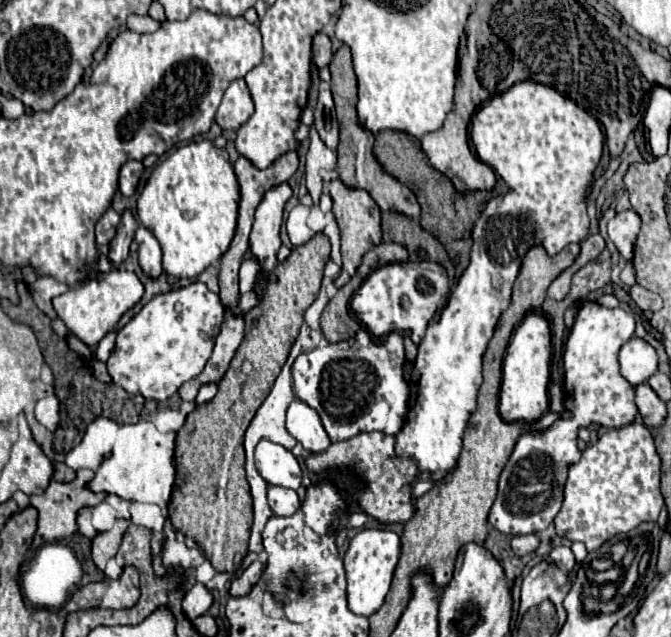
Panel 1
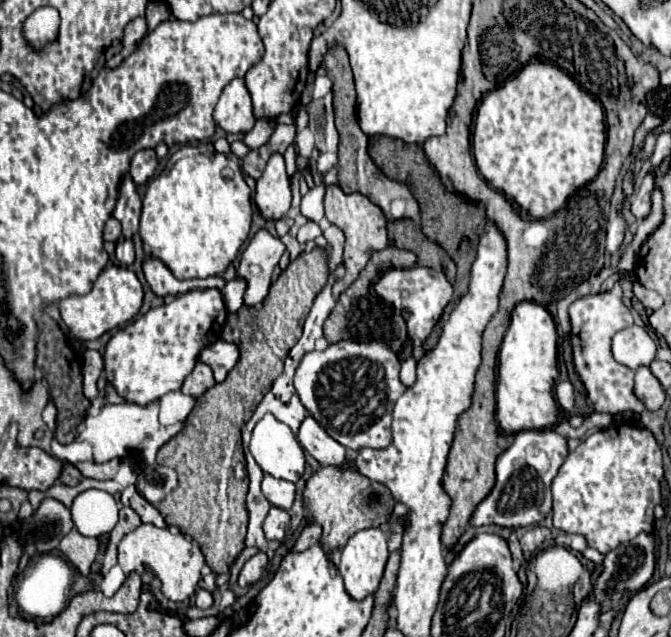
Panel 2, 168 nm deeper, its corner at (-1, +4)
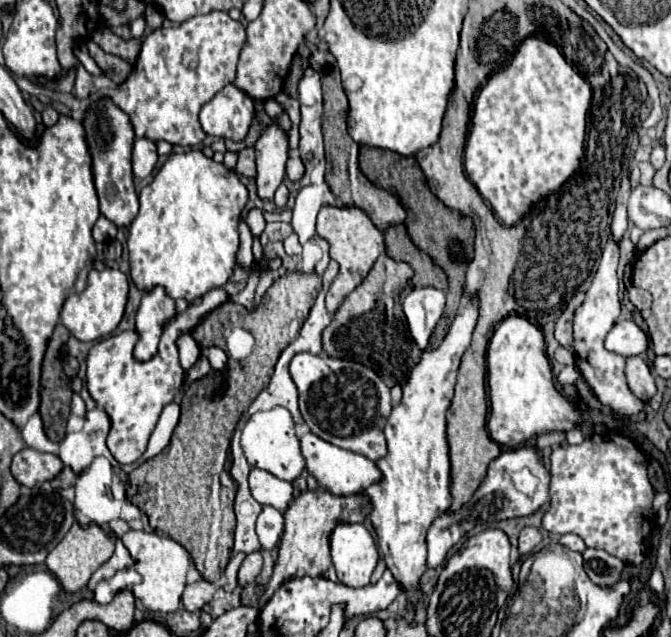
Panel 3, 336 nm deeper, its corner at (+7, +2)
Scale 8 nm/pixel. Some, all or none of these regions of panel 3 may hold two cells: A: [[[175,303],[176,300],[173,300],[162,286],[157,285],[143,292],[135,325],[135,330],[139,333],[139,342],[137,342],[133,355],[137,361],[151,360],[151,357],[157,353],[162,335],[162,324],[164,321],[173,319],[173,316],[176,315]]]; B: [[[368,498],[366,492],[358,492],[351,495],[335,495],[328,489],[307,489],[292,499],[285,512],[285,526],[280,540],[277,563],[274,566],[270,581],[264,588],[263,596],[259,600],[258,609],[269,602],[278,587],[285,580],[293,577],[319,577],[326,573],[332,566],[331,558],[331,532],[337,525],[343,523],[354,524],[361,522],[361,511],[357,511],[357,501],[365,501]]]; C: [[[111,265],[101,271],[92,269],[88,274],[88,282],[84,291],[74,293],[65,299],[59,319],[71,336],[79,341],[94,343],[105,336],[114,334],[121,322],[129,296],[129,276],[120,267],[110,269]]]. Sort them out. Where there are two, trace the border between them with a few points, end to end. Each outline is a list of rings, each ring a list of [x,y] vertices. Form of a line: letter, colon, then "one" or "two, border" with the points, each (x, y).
A: one
B: one
C: one

